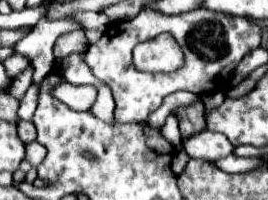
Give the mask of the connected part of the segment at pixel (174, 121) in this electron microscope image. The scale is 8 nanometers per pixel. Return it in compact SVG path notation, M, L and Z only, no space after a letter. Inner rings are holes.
M169 114L169 116L167 116L161 132L163 132L163 136L167 136L167 138L171 140L171 144L175 144L175 148L177 148L177 144L181 142L181 136L179 136L179 118L177 118L177 114Z

